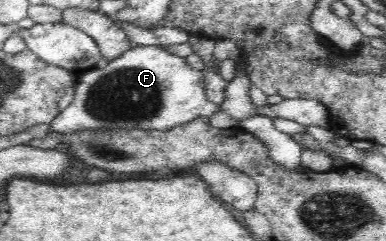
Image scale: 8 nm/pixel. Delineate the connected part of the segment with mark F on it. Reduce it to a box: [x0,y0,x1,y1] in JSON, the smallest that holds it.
[50,45,223,133]

